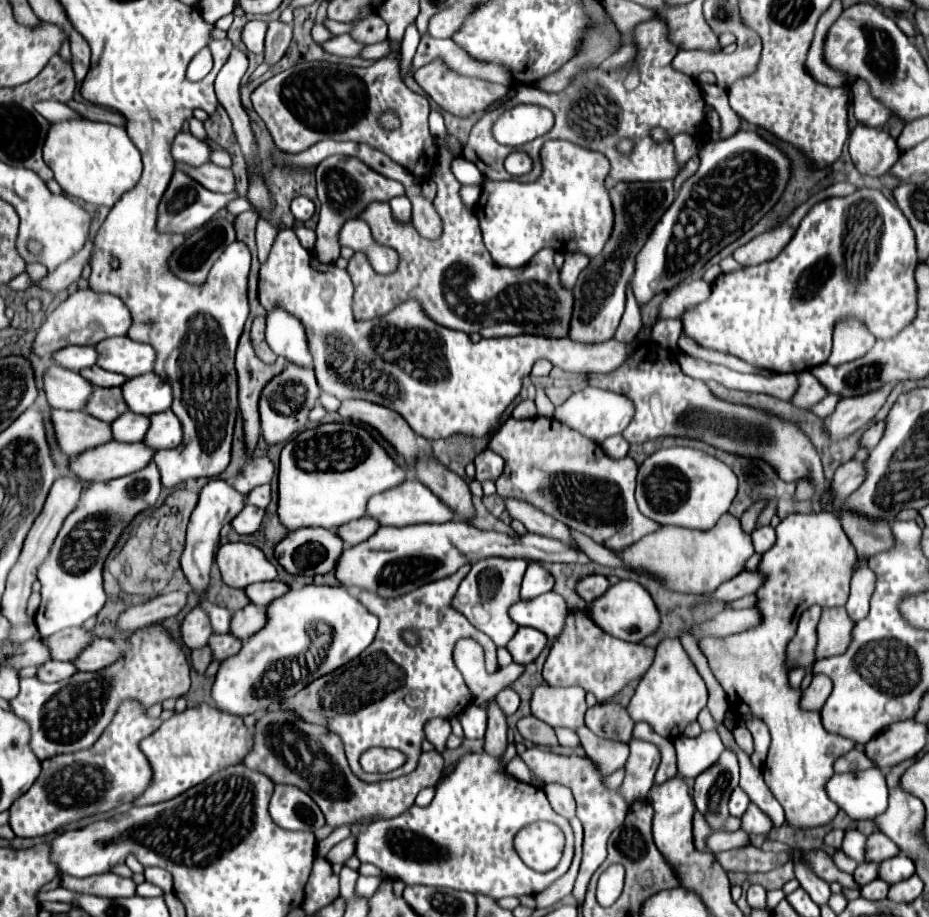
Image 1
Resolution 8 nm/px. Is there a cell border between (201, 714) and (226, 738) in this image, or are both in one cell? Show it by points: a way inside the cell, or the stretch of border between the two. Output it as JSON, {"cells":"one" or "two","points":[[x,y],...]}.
{"cells":"one","points":[[213,726]]}

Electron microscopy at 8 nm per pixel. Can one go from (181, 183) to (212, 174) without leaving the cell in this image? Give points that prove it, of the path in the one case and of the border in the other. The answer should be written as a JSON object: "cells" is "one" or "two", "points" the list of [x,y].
{"cells":"two","points":[[175,168],[185,171],[192,179],[201,183],[210,191],[223,194],[235,191]]}

